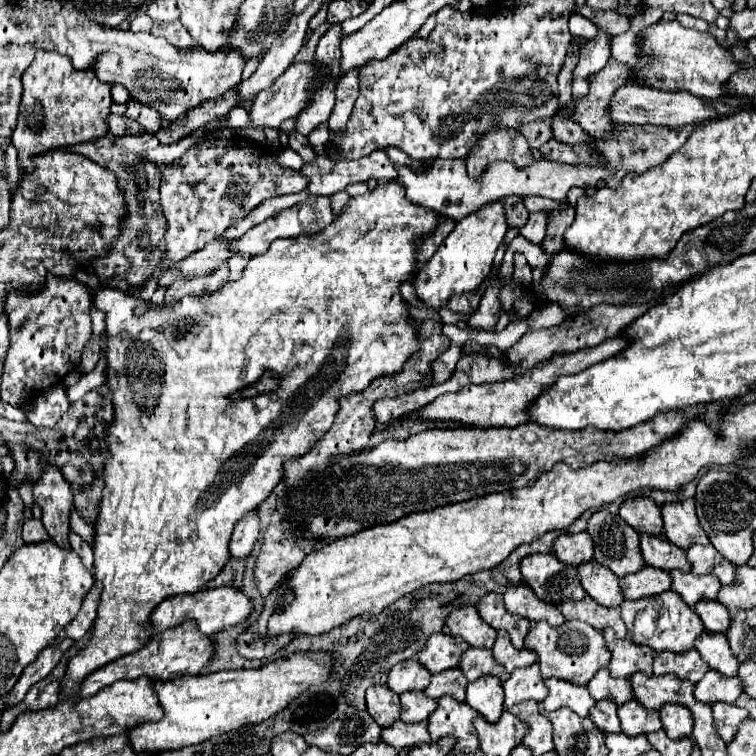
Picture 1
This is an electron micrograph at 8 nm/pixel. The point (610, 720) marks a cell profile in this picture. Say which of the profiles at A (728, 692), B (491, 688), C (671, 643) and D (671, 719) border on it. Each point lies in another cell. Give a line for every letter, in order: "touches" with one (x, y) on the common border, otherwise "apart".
A: apart
B: apart
C: apart
D: apart

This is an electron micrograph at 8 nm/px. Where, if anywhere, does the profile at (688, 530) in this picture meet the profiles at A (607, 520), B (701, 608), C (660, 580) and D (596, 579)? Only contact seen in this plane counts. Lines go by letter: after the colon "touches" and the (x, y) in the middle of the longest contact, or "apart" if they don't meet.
A: apart
B: apart
C: apart
D: apart

